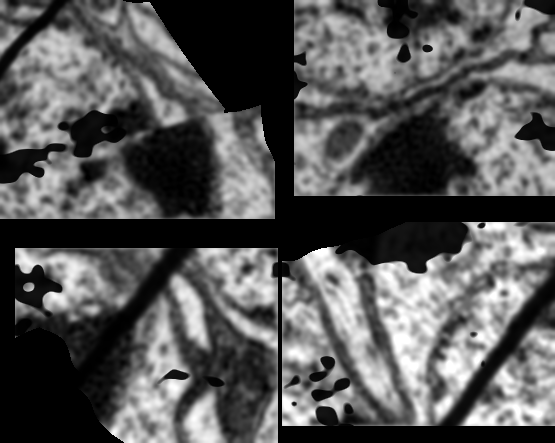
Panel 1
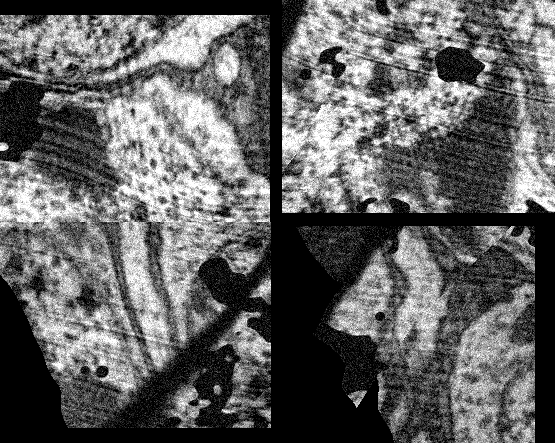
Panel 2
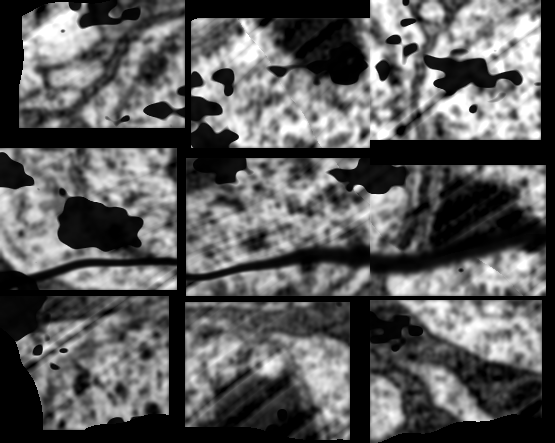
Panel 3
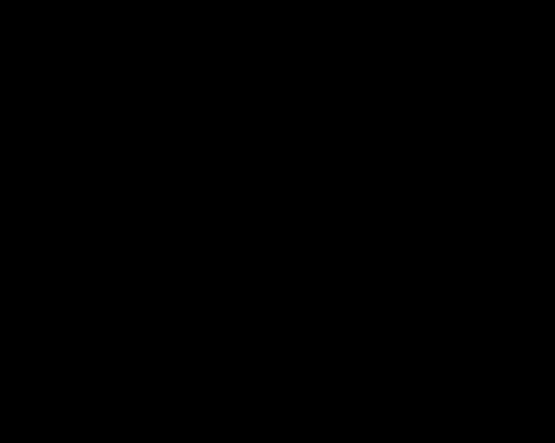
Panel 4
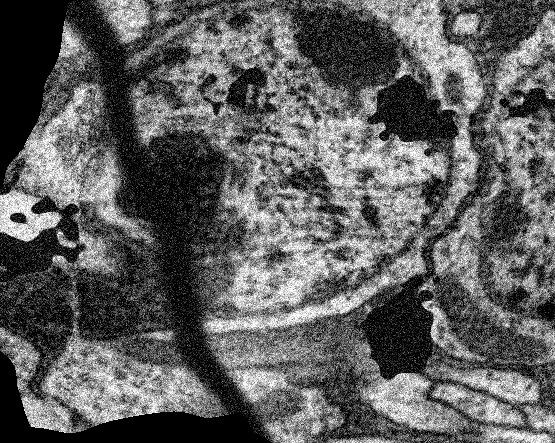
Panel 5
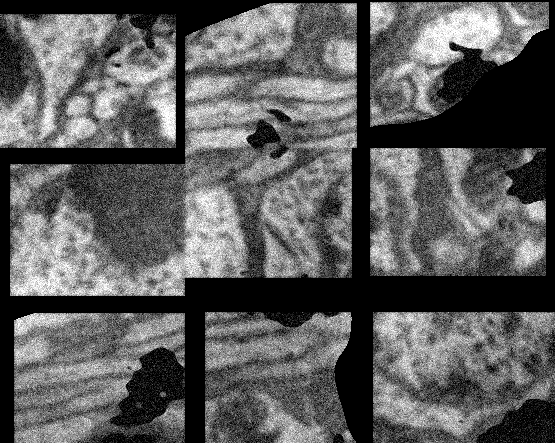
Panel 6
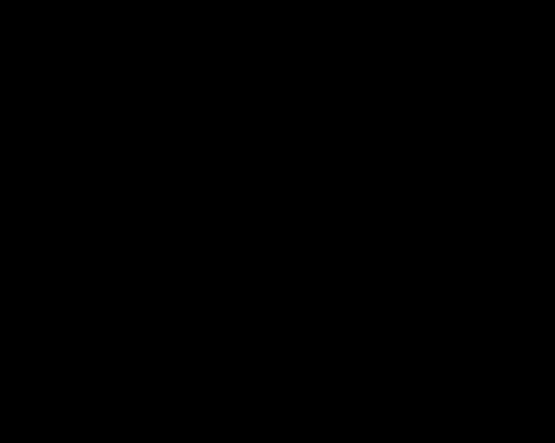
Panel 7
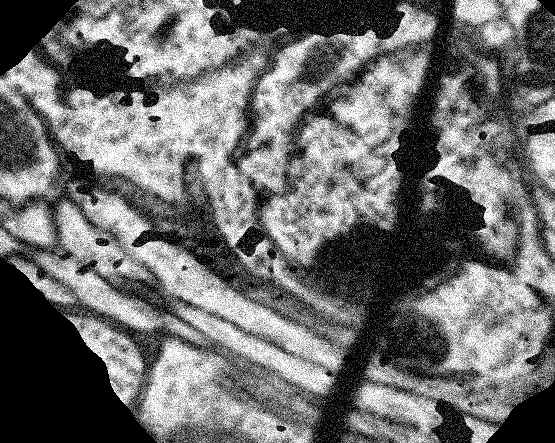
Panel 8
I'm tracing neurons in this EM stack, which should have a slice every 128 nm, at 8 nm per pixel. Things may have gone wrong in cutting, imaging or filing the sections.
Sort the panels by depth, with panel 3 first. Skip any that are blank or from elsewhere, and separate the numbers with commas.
3, 1, 2, 5, 8, 6

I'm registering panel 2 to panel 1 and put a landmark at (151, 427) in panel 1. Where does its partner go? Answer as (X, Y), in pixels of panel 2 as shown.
(357, 317)

